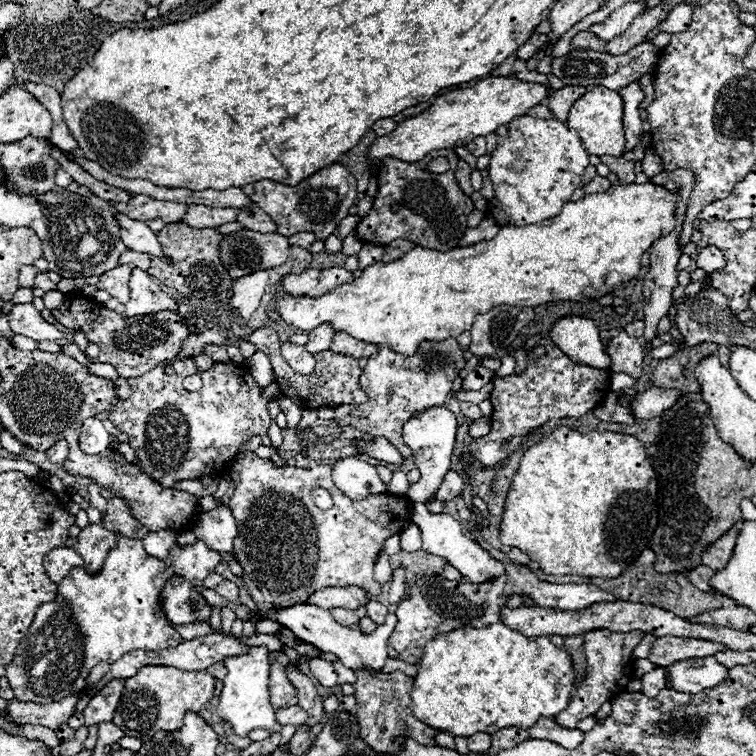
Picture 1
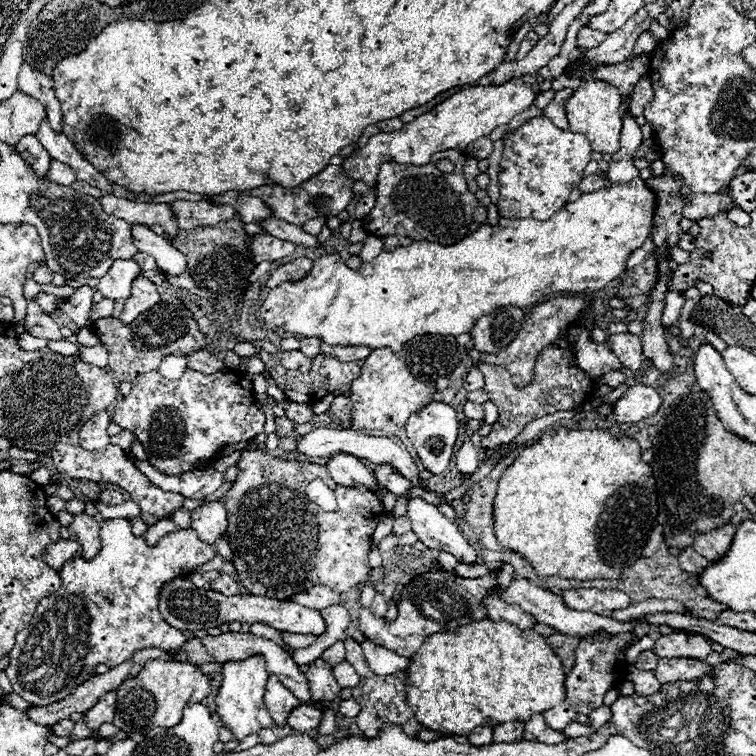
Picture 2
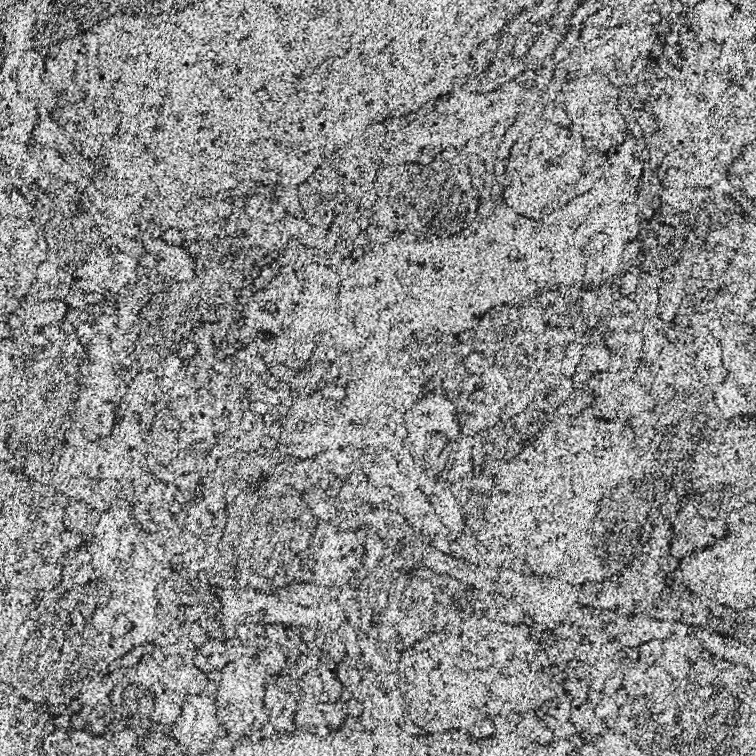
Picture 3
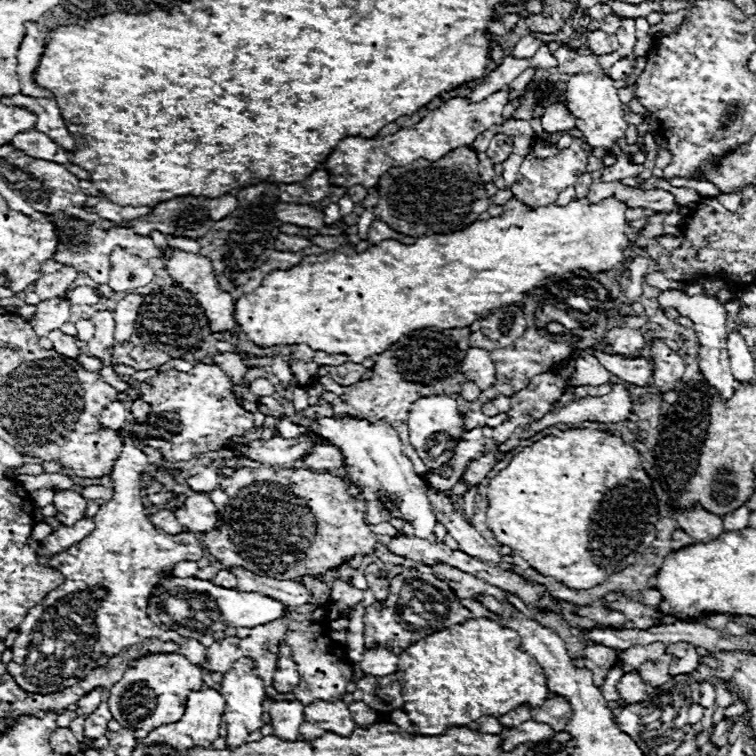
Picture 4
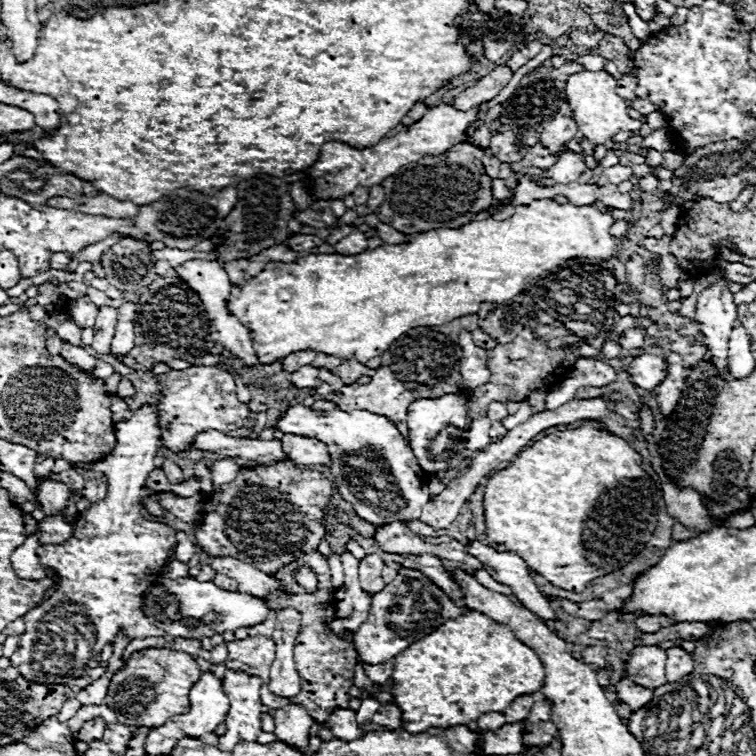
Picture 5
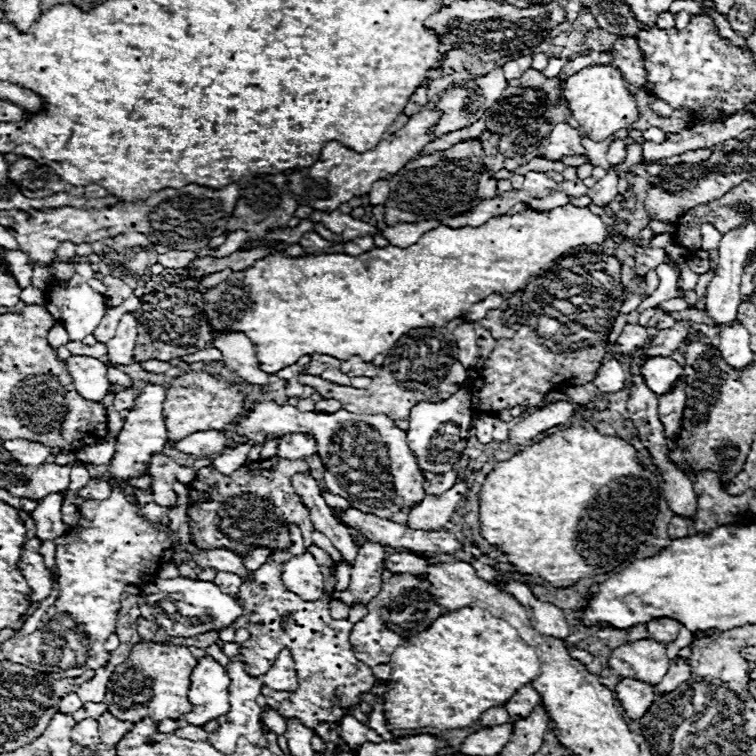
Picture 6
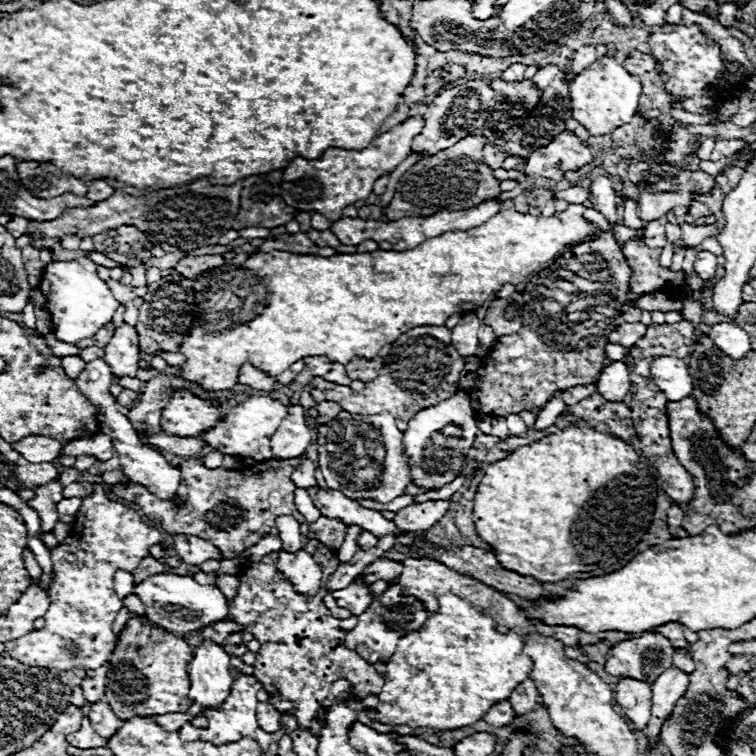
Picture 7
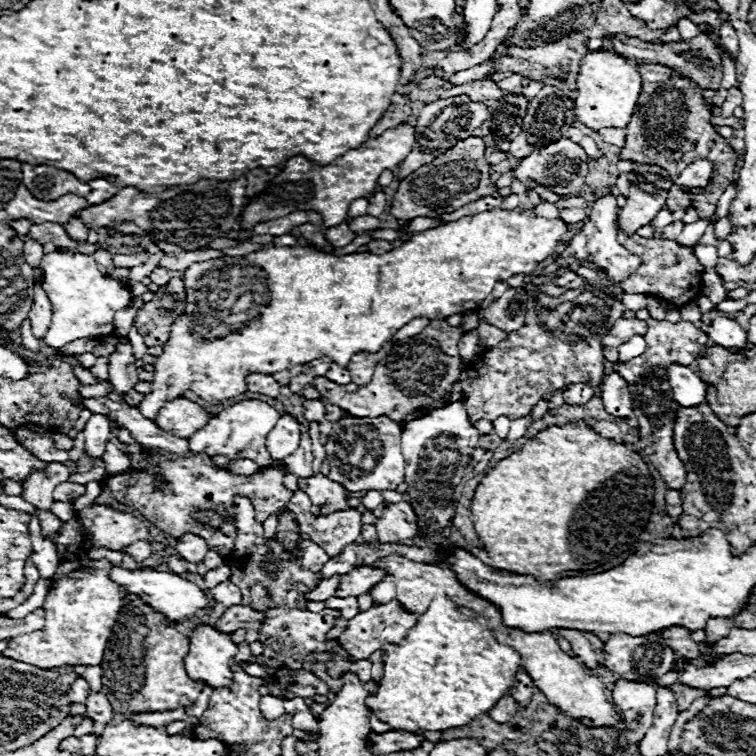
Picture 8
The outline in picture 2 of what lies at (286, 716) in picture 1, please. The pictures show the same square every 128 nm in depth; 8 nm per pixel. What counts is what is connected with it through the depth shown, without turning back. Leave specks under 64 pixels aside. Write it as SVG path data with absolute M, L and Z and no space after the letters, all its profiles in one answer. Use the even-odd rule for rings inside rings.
M298 706L294 708L288 718L286 724L298 732L308 732L312 728L316 728L322 720L322 706L312 708L312 706Z

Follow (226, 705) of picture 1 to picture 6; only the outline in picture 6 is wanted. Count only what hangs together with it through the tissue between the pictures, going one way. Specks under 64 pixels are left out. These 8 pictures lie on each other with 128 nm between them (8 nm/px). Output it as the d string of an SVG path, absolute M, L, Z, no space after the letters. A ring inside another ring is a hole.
M230 662L226 666L228 670L228 676L232 680L230 684L230 712L226 716L220 716L220 728L218 732L210 734L208 736L208 742L218 748L220 752L228 754L230 750L234 750L234 742L240 738L240 736L246 736L252 744L256 746L266 746L268 740L264 738L264 730L262 730L262 722L260 722L260 714L262 714L262 708L256 704L256 698L260 696L260 678L254 678L254 676L248 676L244 672L244 664L242 662Z

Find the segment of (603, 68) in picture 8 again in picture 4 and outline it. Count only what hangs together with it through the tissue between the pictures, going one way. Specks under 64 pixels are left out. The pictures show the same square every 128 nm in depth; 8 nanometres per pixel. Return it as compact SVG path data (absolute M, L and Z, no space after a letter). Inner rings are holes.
M574 74L566 88L566 108L576 118L576 128L592 148L610 150L626 134L628 122L624 120L622 102L618 100L614 80L606 74Z

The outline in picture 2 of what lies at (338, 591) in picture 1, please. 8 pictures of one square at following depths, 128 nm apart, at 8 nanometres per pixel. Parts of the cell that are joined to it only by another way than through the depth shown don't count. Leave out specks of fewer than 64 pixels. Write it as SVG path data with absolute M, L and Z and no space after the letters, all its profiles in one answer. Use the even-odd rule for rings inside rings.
M312 586L302 594L292 596L290 600L296 600L298 604L308 604L308 608L326 608L332 604L340 604L340 594L328 586Z

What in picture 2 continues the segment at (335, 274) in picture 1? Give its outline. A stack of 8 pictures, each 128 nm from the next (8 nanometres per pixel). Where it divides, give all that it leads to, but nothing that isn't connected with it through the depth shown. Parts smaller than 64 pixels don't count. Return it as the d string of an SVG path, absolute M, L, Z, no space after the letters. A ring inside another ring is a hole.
M298 258L294 262L288 262L284 266L284 280L288 282L300 282L302 278L306 278L306 274L310 274L312 270L312 262L308 258ZM290 270L290 272L288 272Z

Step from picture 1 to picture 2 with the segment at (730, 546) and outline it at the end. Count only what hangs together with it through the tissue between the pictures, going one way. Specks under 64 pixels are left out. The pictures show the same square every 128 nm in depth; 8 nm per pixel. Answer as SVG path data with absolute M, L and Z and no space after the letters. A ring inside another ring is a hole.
M726 524L720 530L708 532L708 534L696 534L694 540L694 550L704 556L708 562L718 562L730 548L732 538L734 538L736 526L734 524Z

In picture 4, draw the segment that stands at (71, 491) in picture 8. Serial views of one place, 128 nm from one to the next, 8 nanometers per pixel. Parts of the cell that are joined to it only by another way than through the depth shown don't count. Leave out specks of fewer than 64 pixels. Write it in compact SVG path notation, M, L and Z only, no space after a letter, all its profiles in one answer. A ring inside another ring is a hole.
M86 486L86 488L82 488L80 490L80 494L86 498L86 500L94 500L96 504L106 504L110 498L112 498L112 494L114 494L114 490L112 488L104 488L104 486Z

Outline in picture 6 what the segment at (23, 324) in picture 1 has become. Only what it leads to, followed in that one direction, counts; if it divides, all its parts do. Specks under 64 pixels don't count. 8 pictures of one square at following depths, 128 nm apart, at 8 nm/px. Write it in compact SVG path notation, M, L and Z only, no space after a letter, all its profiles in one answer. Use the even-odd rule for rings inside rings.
M70 356L68 372L72 372L72 380L76 384L76 392L80 392L86 400L102 400L110 382L106 378L106 364L98 358L90 356Z

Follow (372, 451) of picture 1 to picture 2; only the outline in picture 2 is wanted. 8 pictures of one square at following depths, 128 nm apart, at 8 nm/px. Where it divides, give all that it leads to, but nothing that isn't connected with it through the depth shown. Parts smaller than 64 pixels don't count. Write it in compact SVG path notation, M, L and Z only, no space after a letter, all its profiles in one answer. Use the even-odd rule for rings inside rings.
M316 428L310 434L306 434L300 444L298 444L298 452L306 454L306 456L332 456L336 452L344 452L344 454L352 454L360 460L370 460L374 464L390 464L394 470L398 470L404 478L408 478L414 486L420 486L420 478L418 478L418 468L414 464L414 460L410 458L410 454L406 452L406 446L392 434L380 432L380 430L330 430L330 428Z

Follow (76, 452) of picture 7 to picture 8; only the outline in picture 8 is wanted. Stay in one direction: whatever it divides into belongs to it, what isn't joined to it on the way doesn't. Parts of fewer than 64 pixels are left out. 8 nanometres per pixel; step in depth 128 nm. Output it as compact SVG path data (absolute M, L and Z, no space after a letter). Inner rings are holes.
M29 426L16 431L16 440L20 440L20 444L24 444L28 450L32 450L44 462L66 462L68 452L52 448L54 433L52 430L46 432L36 426ZM106 442L106 450L104 450L104 456L102 460L106 462L106 470L110 474L116 474L116 472L124 472L128 468L128 454L124 454L120 448L116 448L116 444L112 442Z

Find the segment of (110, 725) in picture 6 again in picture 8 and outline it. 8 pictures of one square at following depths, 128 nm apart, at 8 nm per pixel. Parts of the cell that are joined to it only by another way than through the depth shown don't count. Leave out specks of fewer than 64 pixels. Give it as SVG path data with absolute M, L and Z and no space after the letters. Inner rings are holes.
M90 692L86 698L86 716L94 720L94 732L102 734L104 726L112 722L114 710L112 710L112 706L104 694Z

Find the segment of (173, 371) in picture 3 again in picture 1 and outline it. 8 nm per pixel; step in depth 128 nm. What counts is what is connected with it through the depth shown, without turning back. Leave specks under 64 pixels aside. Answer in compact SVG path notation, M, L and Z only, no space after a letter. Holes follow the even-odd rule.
M206 329L199 334L192 333L186 340L184 340L177 358L184 360L189 357L197 356L202 353L202 350L206 345L211 343L216 345L226 345L227 338L222 332L214 329Z

